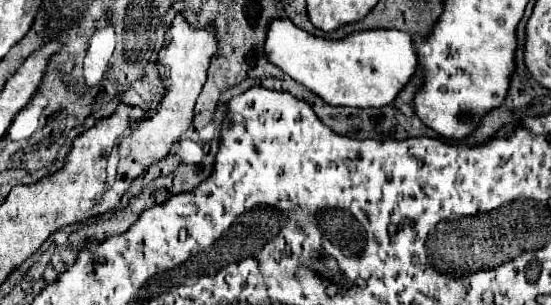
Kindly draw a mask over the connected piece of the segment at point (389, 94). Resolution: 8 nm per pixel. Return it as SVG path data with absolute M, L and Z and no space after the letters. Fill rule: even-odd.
M289 17L271 19L265 31L265 59L279 67L287 77L295 79L315 95L319 95L329 105L347 105L347 107L377 107L393 103L399 89L409 81L409 77L417 69L417 55L413 53L411 35L397 29L373 29L373 31L359 31L351 33L345 39L329 41L323 37L315 37L303 29L299 29Z

